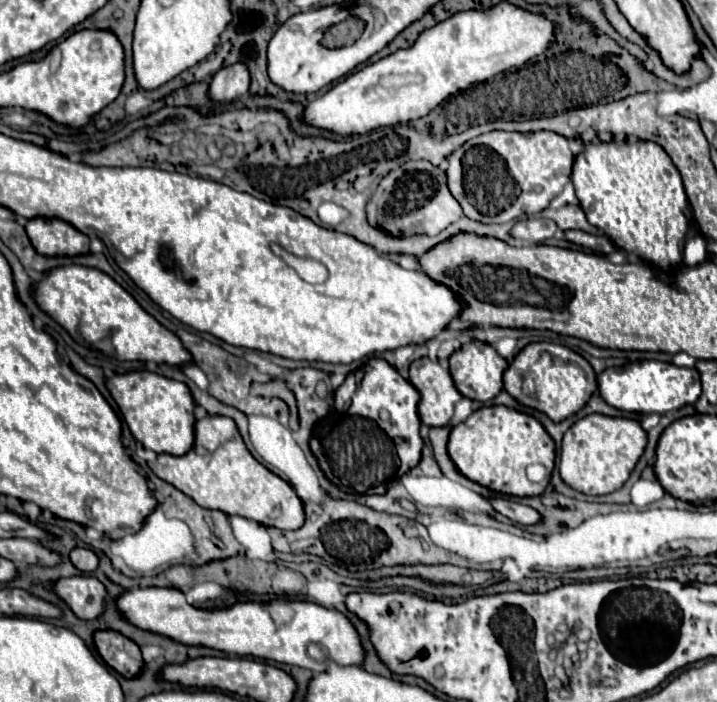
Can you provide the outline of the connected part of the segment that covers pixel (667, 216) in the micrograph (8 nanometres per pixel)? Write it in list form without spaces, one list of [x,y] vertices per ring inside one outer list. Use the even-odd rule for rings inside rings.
[[[614,141],[602,145],[586,143],[586,151],[578,155],[574,161],[572,183],[580,207],[586,213],[586,219],[594,227],[602,229],[618,251],[632,253],[664,273],[676,271],[678,267],[684,265],[684,241],[694,237],[696,229],[694,223],[690,225],[692,209],[682,185],[682,177],[676,165],[670,161],[668,153],[660,145],[654,145],[652,141],[622,143],[622,145],[616,145]]]

